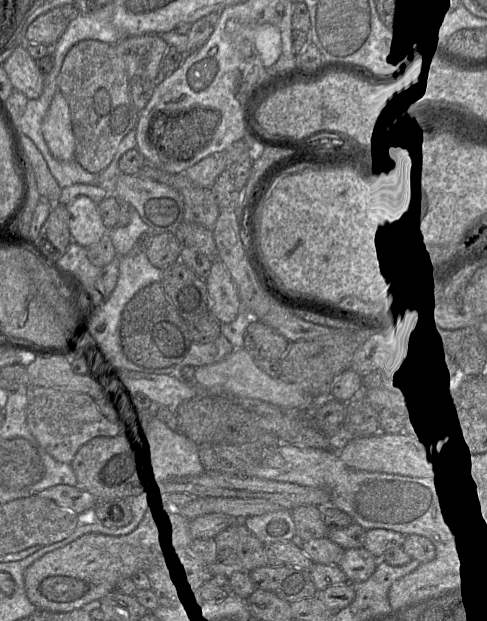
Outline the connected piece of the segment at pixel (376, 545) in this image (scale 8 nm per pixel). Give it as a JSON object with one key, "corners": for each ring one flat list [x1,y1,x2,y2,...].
{"corners":[[375,529,365,531,362,546,356,549,366,549,373,556,384,556,386,563,401,566,410,562,409,556,405,554,404,541,405,536,400,533]]}

